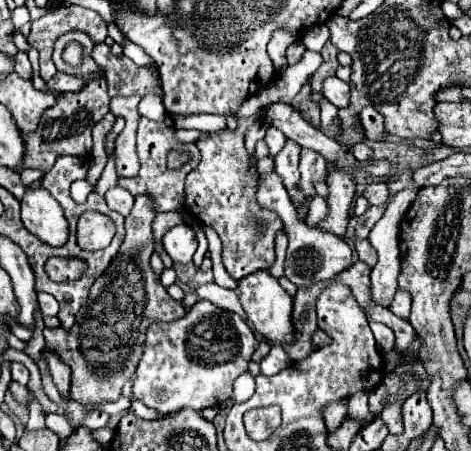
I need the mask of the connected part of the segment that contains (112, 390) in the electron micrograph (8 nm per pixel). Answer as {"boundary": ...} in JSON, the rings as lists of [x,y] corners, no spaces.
{"boundary":[[[148,195],[136,197],[134,209],[124,223],[126,237],[106,273],[94,281],[86,305],[76,313],[72,329],[44,329],[46,347],[70,365],[70,397],[66,399],[82,405],[116,401],[124,381],[132,377],[138,367],[146,329],[156,321],[176,321],[186,313],[186,309],[166,293],[150,267],[150,255],[154,251],[154,217],[152,199]]]}

